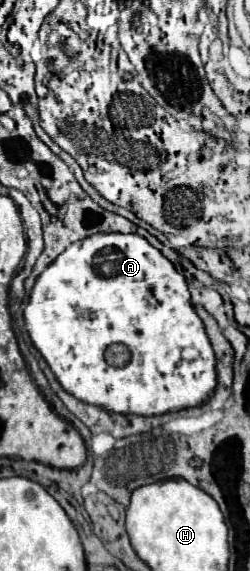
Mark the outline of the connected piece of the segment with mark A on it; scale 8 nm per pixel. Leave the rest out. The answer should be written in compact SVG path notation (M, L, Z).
M95 233L69 245L37 277L25 307L25 327L61 387L107 411L159 415L195 407L205 403L217 385L215 353L191 305L185 277L161 251L135 233Z

